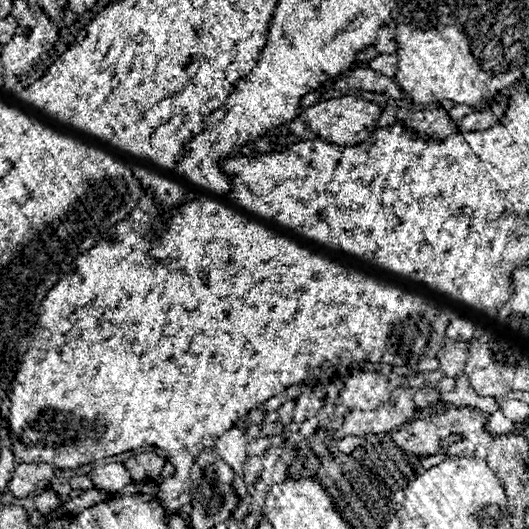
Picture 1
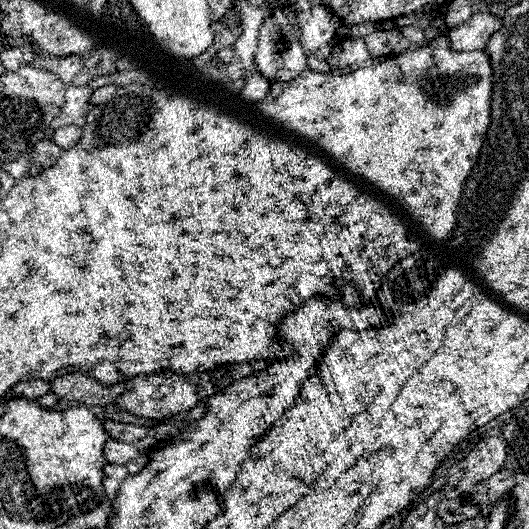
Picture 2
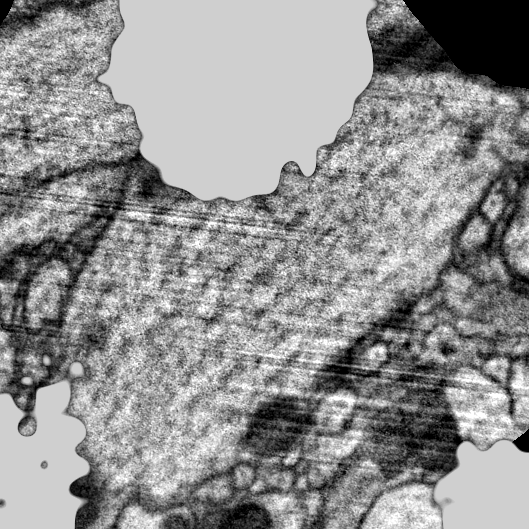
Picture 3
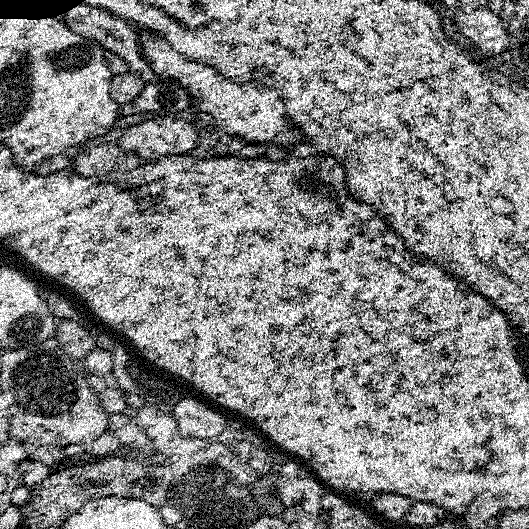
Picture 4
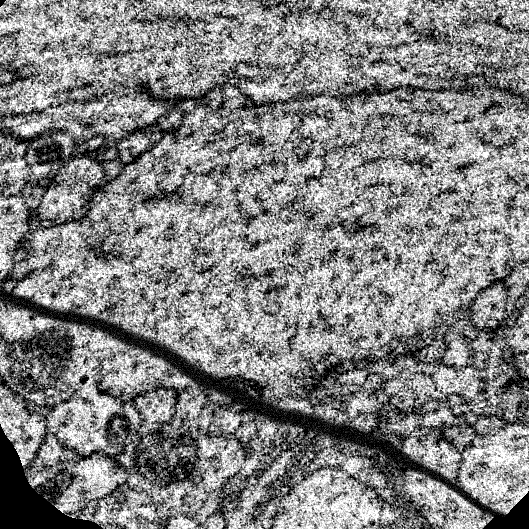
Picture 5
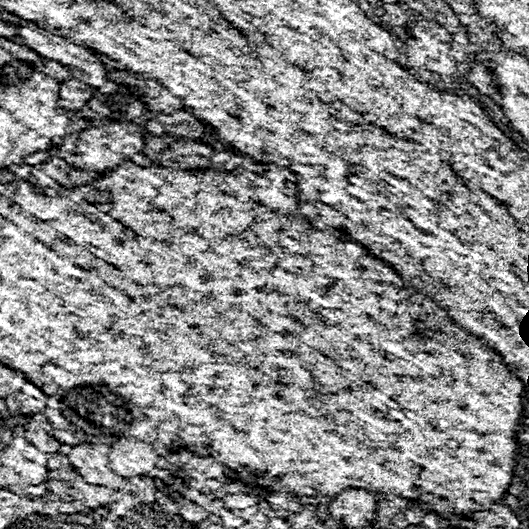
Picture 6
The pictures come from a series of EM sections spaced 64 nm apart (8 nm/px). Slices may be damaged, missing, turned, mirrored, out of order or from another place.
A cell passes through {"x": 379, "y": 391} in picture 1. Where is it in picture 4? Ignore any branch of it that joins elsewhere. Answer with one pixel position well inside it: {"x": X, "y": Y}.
{"x": 195, "y": 418}

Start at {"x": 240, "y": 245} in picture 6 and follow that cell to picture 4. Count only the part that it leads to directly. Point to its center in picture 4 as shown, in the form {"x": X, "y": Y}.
{"x": 251, "y": 298}

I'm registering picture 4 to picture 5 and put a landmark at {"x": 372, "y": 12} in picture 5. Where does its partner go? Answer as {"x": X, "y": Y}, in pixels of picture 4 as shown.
{"x": 492, "y": 206}

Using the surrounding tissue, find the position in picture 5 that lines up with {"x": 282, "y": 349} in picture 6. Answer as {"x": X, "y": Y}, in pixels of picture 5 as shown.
{"x": 336, "y": 229}

